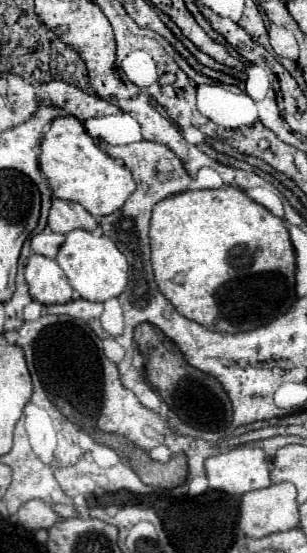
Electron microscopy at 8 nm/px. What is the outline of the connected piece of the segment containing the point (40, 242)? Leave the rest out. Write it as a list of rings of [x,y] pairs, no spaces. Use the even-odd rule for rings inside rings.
[[[45,228],[41,234],[35,234],[31,238],[31,250],[35,254],[43,254],[47,258],[55,258],[63,242],[65,242],[65,236],[63,234],[57,234],[57,232]]]

